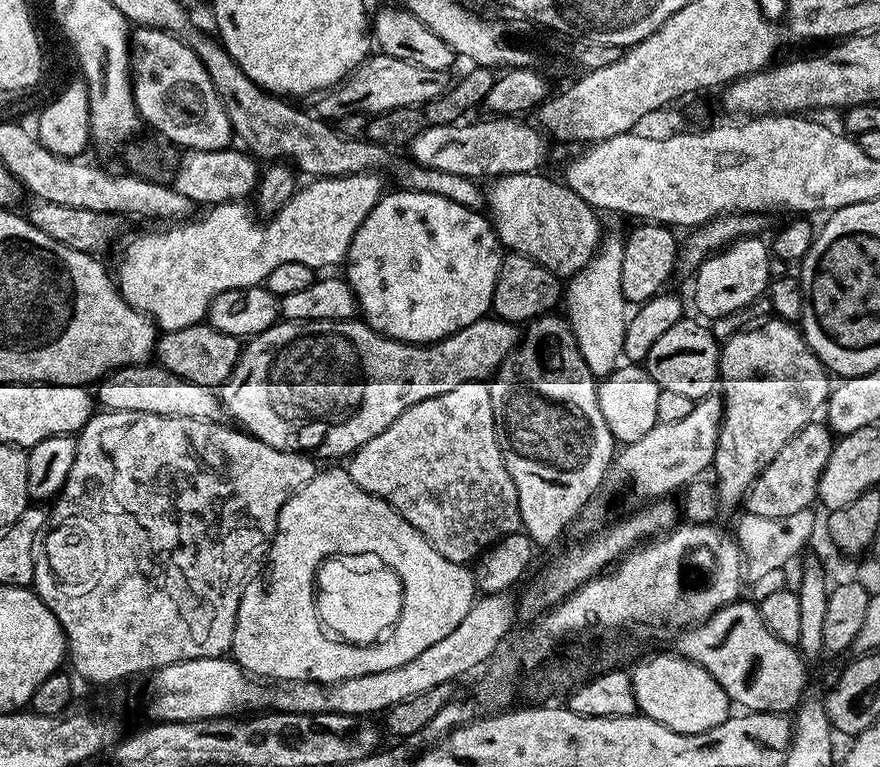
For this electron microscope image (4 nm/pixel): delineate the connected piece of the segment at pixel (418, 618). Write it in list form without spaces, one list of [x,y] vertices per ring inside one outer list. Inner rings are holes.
[[[343,467],[328,468],[317,471],[315,478],[310,482],[306,482],[306,486],[302,486],[302,490],[298,490],[286,502],[286,506],[282,506],[280,517],[278,518],[278,526],[276,527],[276,537],[272,539],[272,545],[268,548],[268,555],[262,564],[262,571],[258,578],[253,579],[244,587],[242,594],[242,602],[238,606],[238,618],[234,626],[234,638],[232,639],[232,647],[230,649],[231,659],[236,660],[247,672],[251,672],[257,678],[263,678],[268,682],[279,682],[281,680],[313,680],[319,684],[336,684],[340,680],[346,678],[358,678],[362,674],[378,674],[378,670],[394,670],[394,666],[406,666],[406,662],[410,662],[412,658],[418,658],[422,654],[422,650],[430,650],[430,646],[434,646],[434,642],[438,642],[441,638],[446,638],[446,634],[450,634],[450,630],[454,630],[454,626],[458,626],[458,622],[462,622],[462,618],[466,618],[466,614],[472,608],[473,600],[477,599],[478,589],[476,581],[472,578],[472,573],[465,565],[450,562],[450,558],[442,558],[442,554],[438,554],[438,550],[434,550],[434,546],[430,546],[430,542],[426,542],[426,538],[418,530],[414,530],[414,526],[410,526],[410,522],[406,522],[406,518],[402,518],[388,503],[382,498],[378,498],[374,494],[370,494],[366,490],[362,490],[362,486],[358,486],[358,482],[354,482],[354,478],[350,478],[350,474]],[[347,553],[354,554],[374,554],[386,562],[386,566],[390,566],[398,574],[398,578],[404,587],[404,602],[401,606],[400,617],[410,624],[410,642],[406,646],[406,642],[392,642],[392,646],[388,646],[384,654],[384,658],[368,658],[362,668],[360,664],[352,666],[352,648],[344,648],[340,645],[330,644],[320,636],[317,632],[316,625],[321,622],[316,611],[316,571],[320,568],[323,560],[329,560],[330,557]]]

